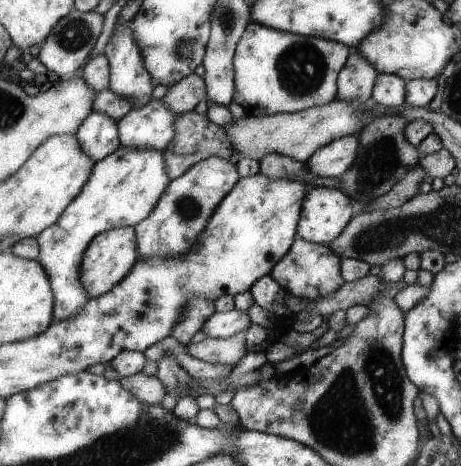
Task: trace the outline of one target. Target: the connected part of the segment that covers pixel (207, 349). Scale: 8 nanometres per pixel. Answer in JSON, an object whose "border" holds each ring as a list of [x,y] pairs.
{"border":[[[241,331],[226,339],[206,337],[201,342],[187,344],[187,350],[191,356],[211,364],[236,365],[246,352],[245,335]]]}

